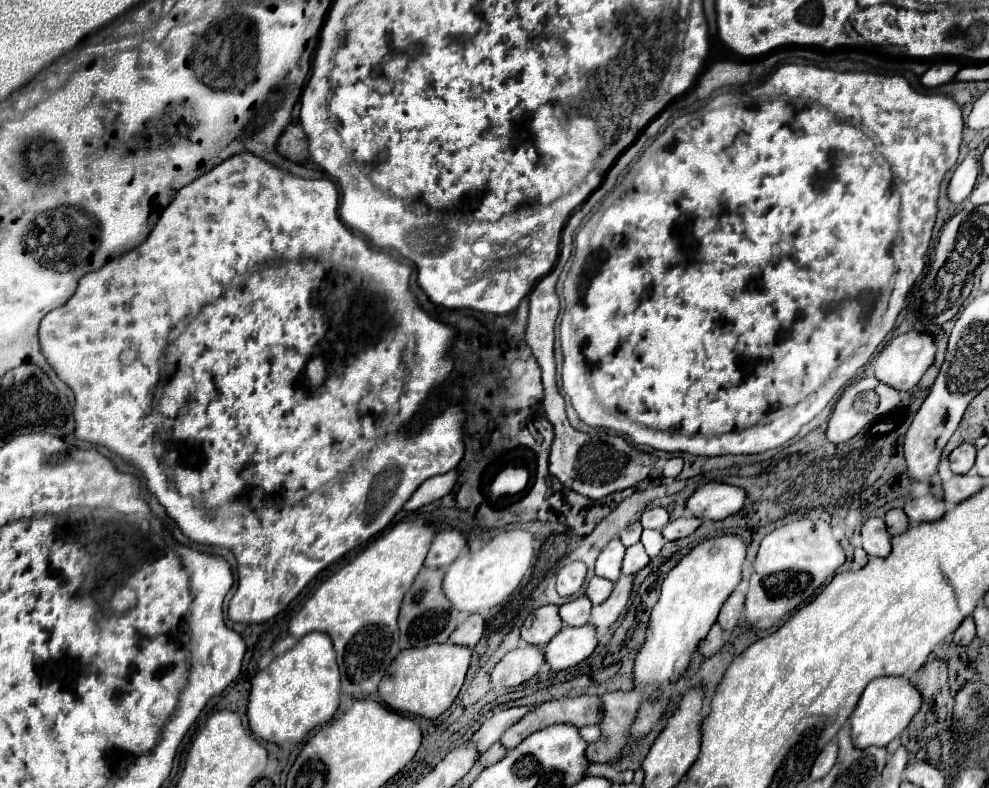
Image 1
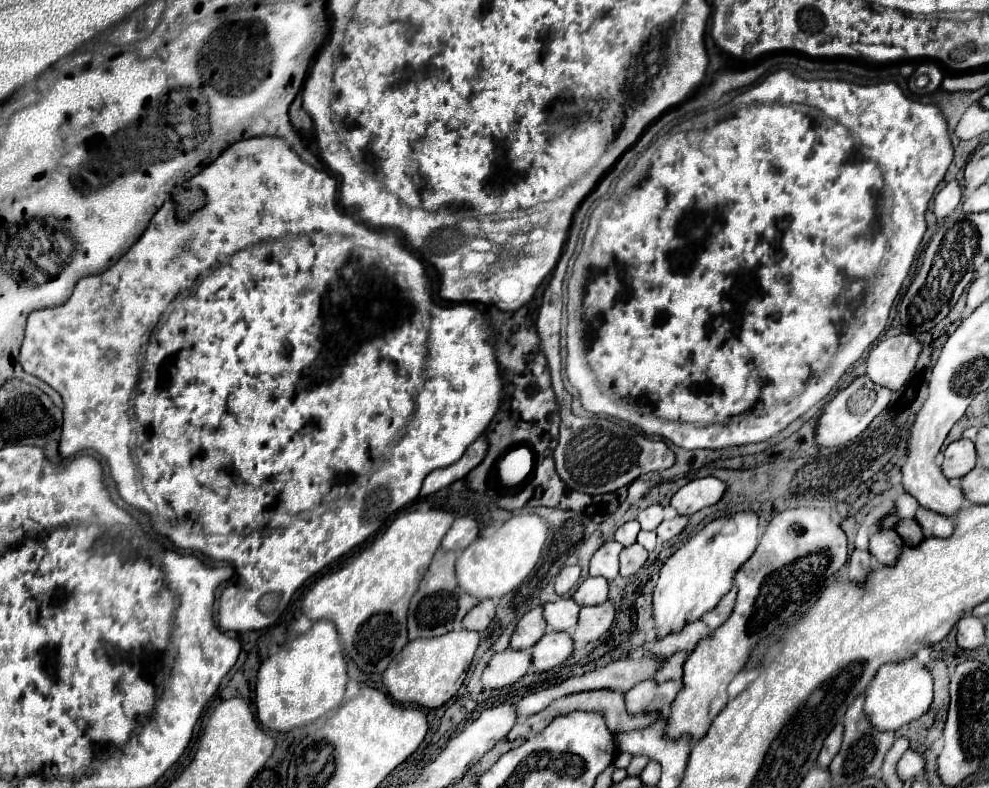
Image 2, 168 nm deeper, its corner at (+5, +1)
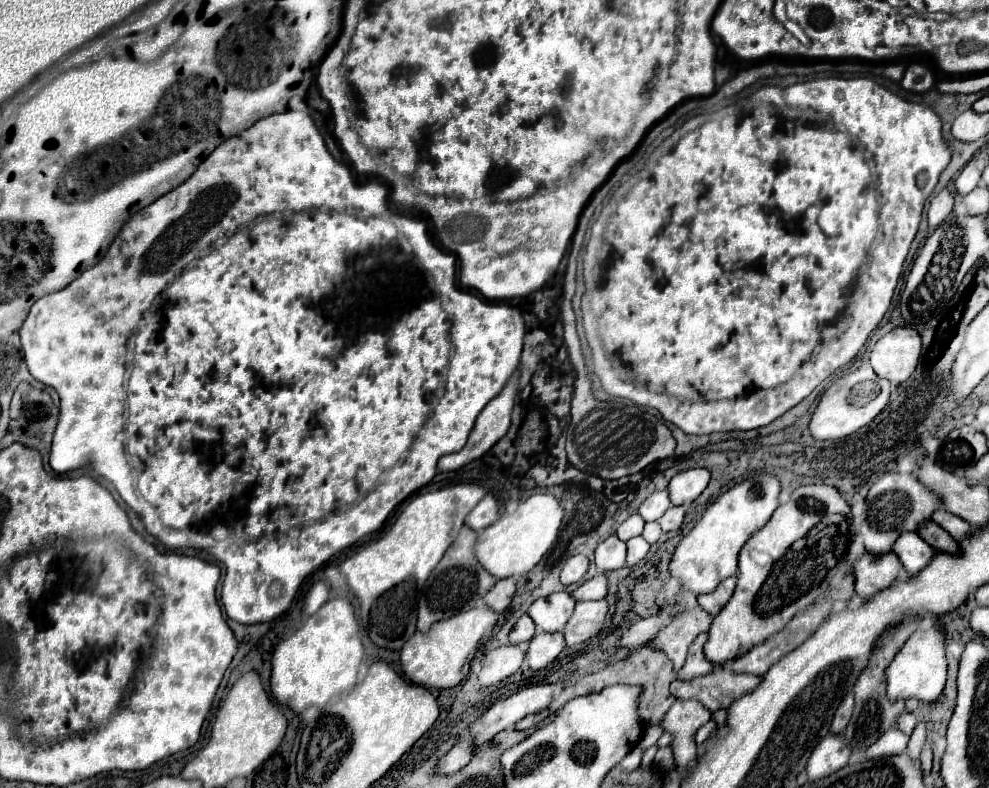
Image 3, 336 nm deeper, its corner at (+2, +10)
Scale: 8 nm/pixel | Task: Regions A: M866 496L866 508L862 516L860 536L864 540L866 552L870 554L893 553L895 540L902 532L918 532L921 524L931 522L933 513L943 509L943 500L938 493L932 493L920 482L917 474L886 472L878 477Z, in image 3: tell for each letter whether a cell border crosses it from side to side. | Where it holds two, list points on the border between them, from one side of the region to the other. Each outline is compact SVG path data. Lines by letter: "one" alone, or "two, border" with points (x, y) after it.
A: one

